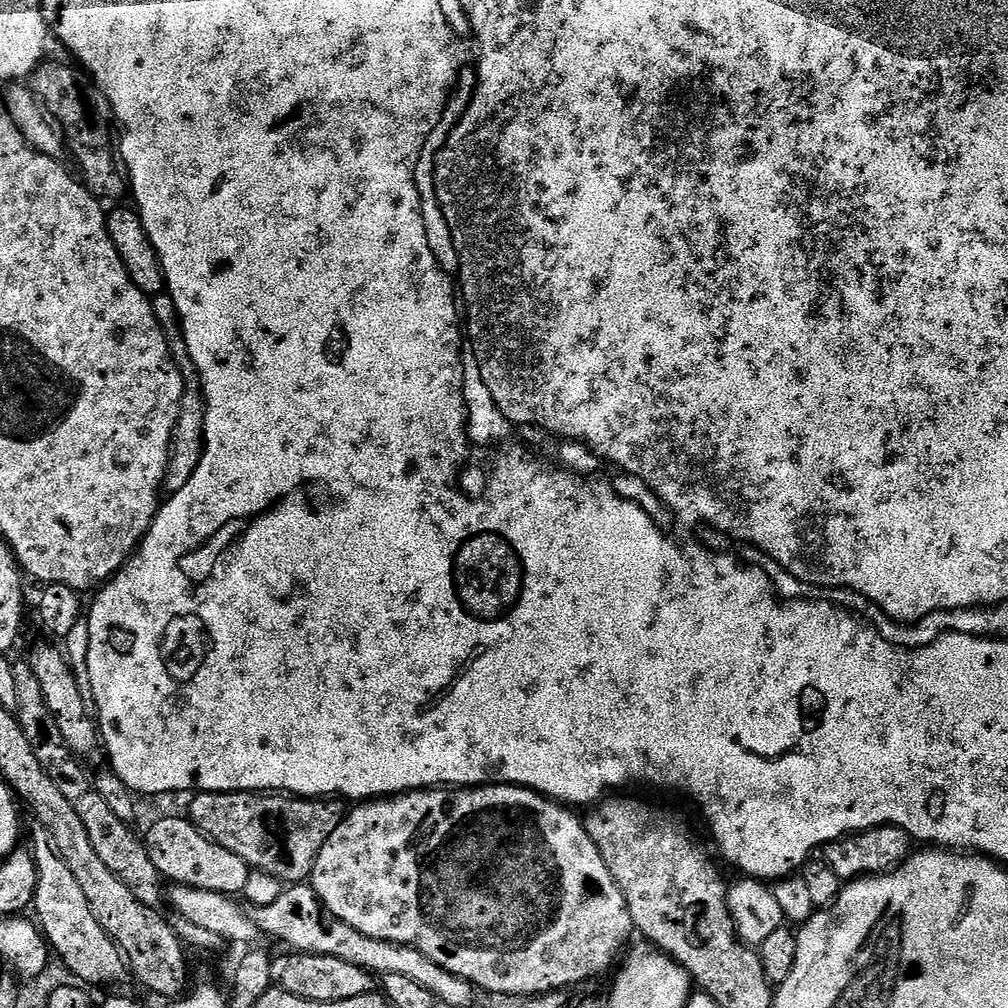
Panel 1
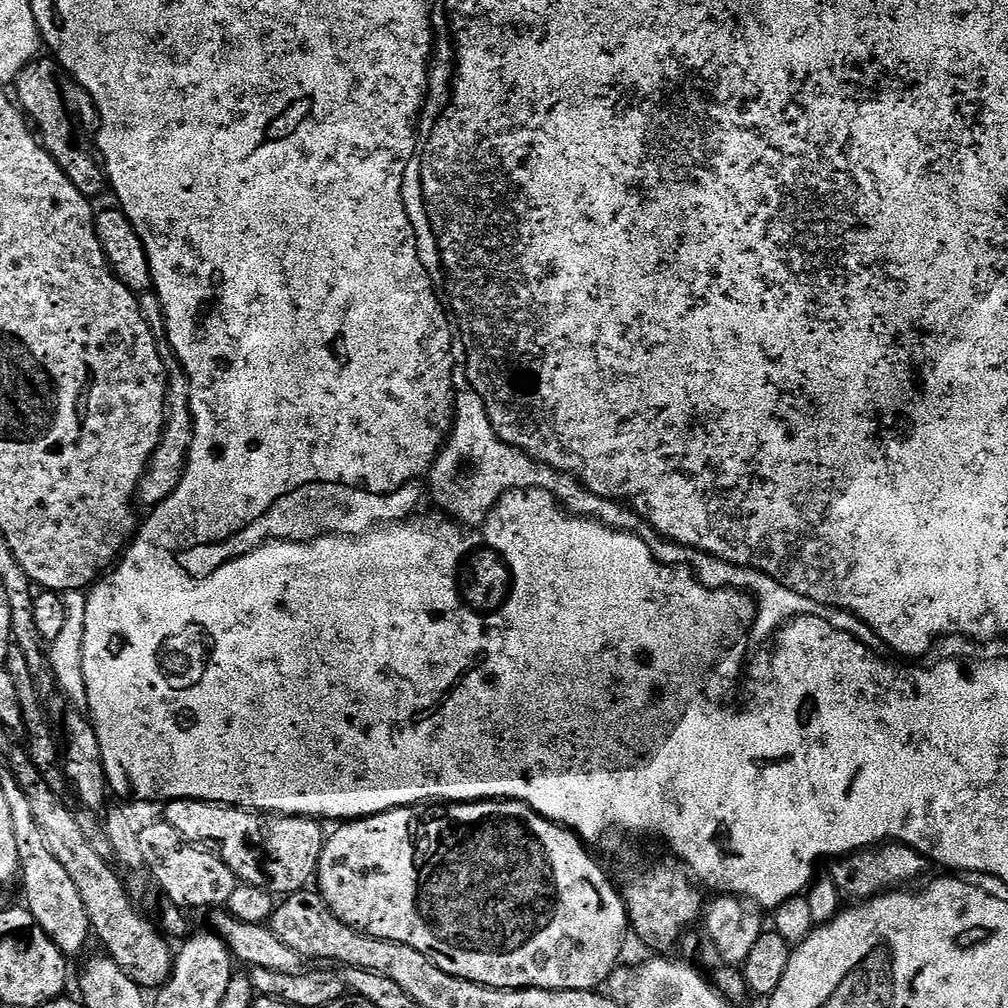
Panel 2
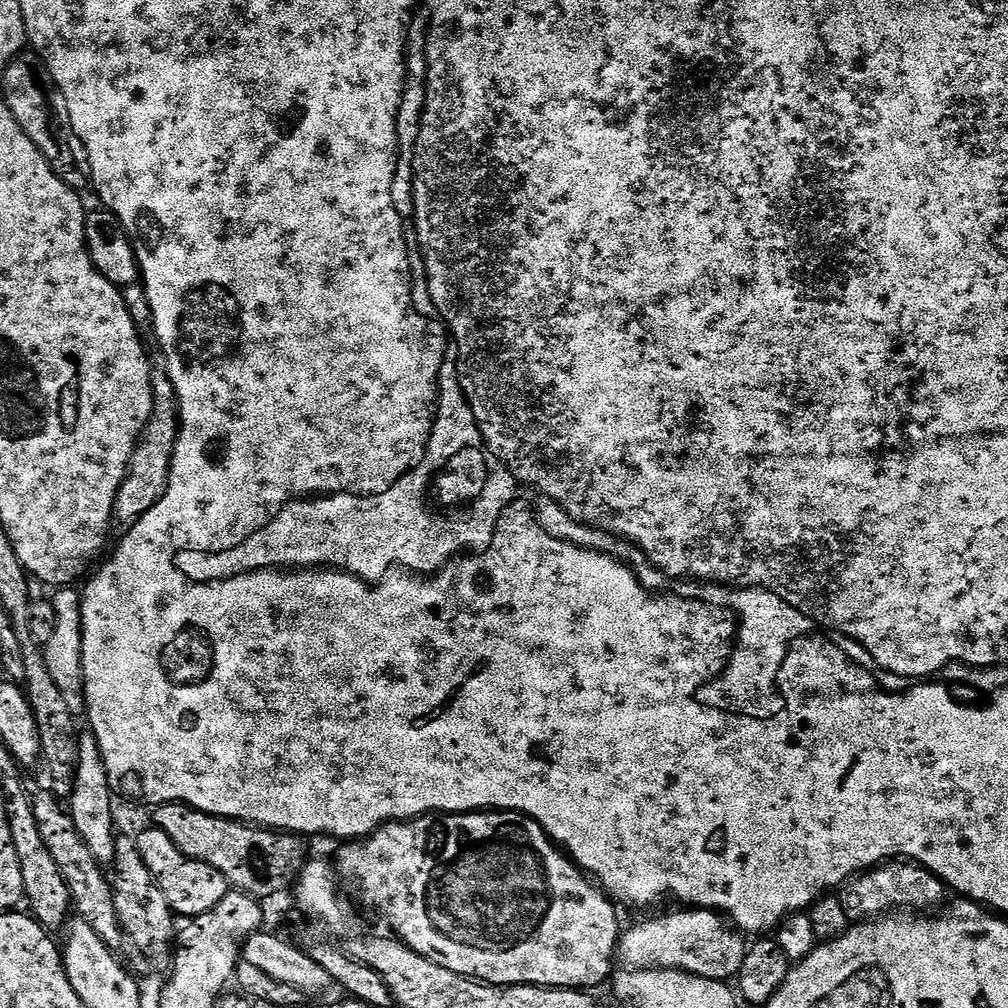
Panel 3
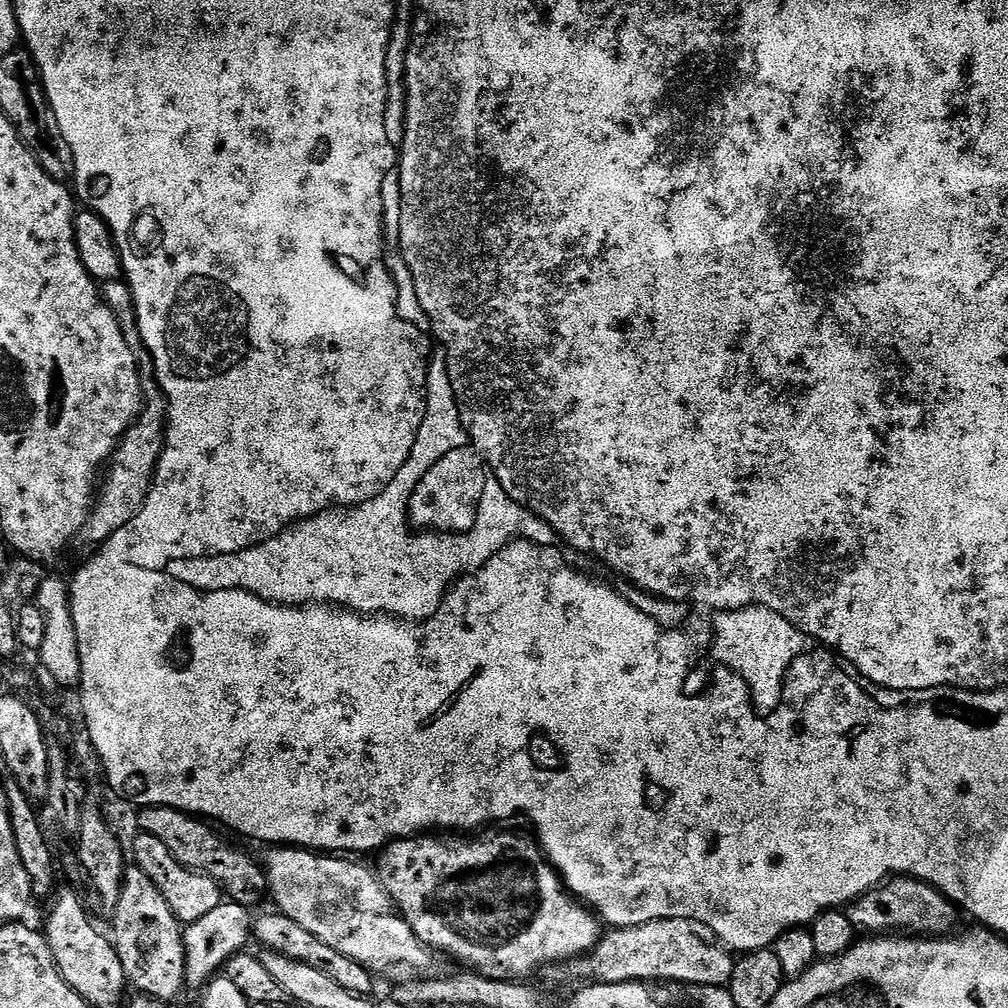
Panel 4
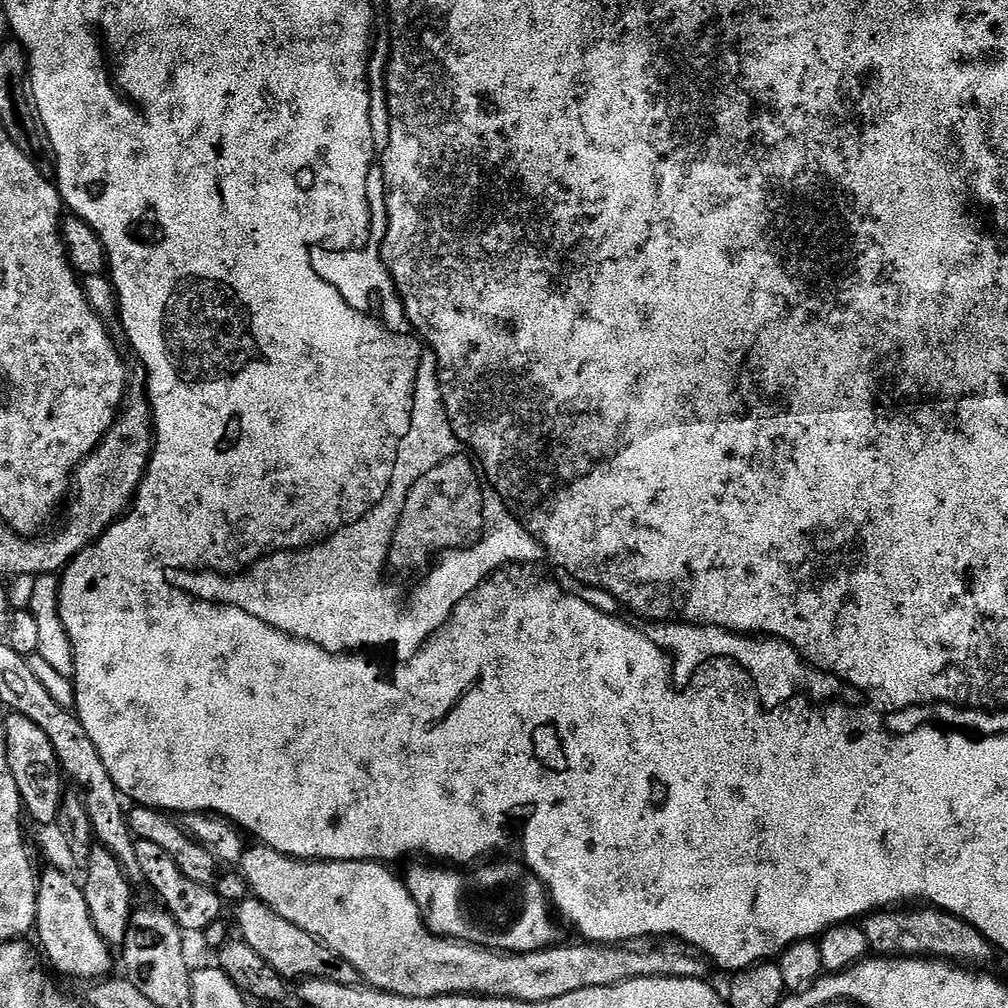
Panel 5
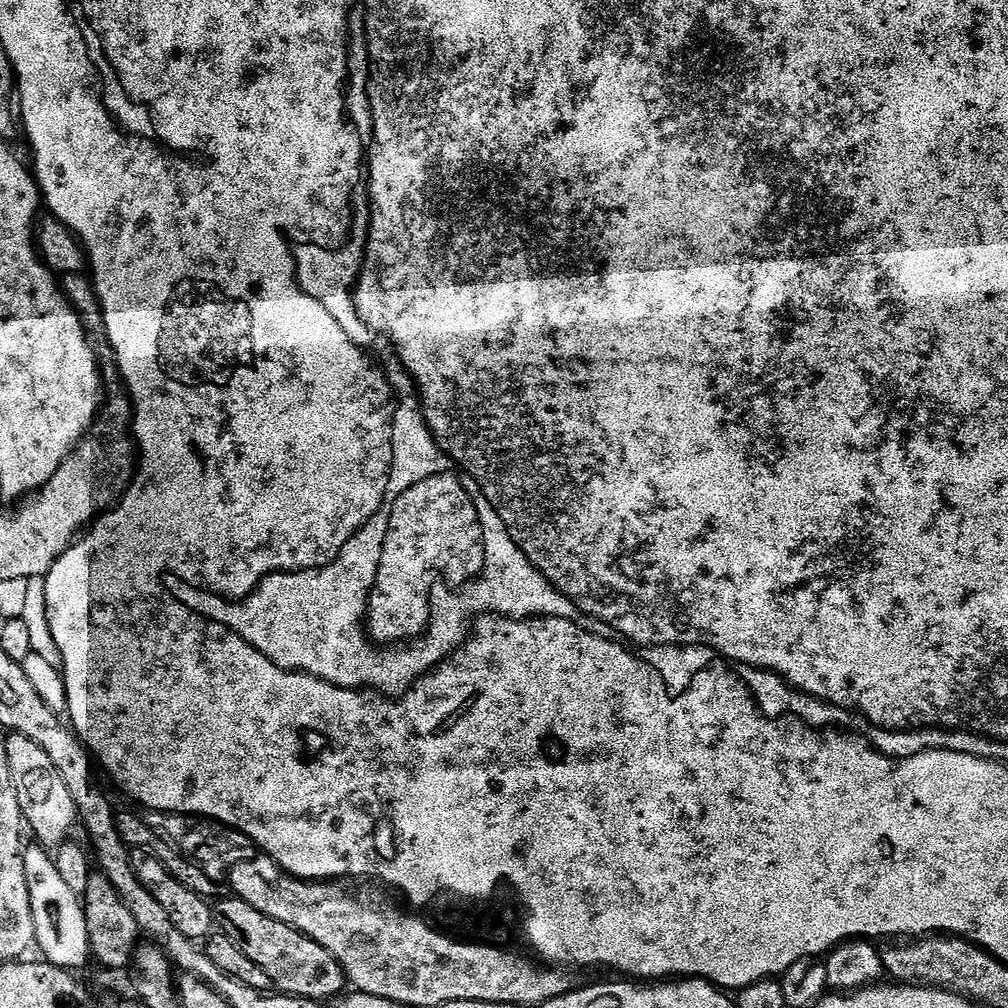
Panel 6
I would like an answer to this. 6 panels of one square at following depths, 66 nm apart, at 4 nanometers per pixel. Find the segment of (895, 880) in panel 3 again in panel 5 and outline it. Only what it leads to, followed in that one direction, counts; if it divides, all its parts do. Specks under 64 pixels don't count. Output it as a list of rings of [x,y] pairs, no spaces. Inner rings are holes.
[[[916,906],[913,912],[908,910],[881,910],[870,912],[863,917],[862,927],[868,939],[869,949],[884,958],[939,958],[957,966],[967,966],[972,970],[984,970],[992,960],[994,949],[992,943],[974,926],[964,920],[959,920],[954,914],[943,912],[940,908],[931,906]]]

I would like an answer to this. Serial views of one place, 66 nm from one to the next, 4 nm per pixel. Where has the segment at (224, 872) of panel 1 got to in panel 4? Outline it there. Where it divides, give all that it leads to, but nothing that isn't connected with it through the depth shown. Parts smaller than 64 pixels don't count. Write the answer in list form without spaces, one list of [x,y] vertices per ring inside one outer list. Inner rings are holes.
[[[140,832],[130,844],[130,856],[131,859],[133,856],[134,864],[145,872],[154,885],[158,886],[162,897],[166,898],[170,910],[173,911],[181,925],[187,926],[198,922],[200,918],[210,914],[210,910],[214,910],[214,906],[222,903],[220,884],[214,882],[214,878],[210,878],[206,874],[182,866],[182,862],[178,862],[174,858],[174,854],[170,854],[170,850],[166,850],[165,844],[158,842],[158,838]]]

